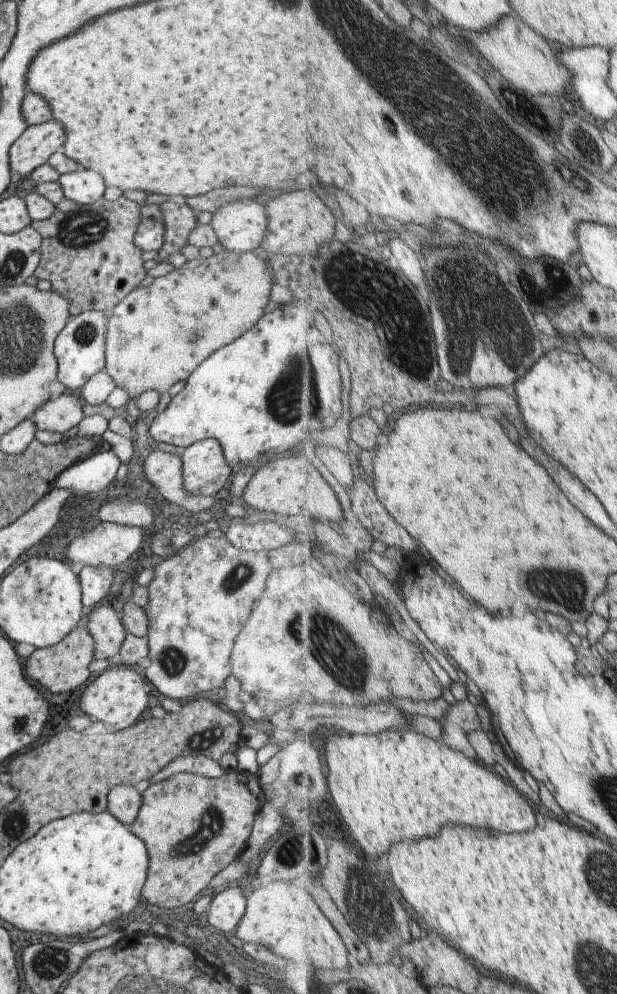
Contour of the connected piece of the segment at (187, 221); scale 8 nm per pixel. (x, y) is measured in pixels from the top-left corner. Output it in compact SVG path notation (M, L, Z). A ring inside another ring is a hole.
M171 198L166 202L160 202L164 222L163 242L156 255L158 263L166 261L166 258L187 242L186 238L191 229L198 224L195 212L182 199Z

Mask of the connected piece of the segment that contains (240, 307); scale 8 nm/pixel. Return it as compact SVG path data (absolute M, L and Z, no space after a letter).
M225 250L207 258L198 256L179 268L154 278L147 286L135 287L111 311L106 326L104 371L134 399L145 390L163 393L179 380L185 380L193 369L213 351L228 345L253 326L269 301L269 289L280 276L277 264L267 264L251 251L229 253Z

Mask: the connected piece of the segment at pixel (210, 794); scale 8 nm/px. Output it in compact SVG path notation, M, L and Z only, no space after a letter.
M235 768L225 770L225 772L216 779L208 779L202 777L201 775L187 774L187 773L175 773L171 776L168 776L163 780L163 784L161 782L155 782L155 784L151 784L151 786L147 786L143 792L141 792L141 808L139 808L139 812L137 812L137 818L131 823L131 834L134 834L143 844L145 844L145 848L148 854L148 867L146 872L146 877L144 880L144 885L141 886L140 890L140 898L143 901L146 901L148 905L155 906L157 911L162 910L170 910L175 909L176 906L185 906L185 904L189 904L193 898L195 898L195 894L199 892L199 890L203 890L209 884L211 877L219 870L223 870L231 861L233 861L242 851L244 844L248 840L248 836L251 833L251 814L255 812L255 810L259 810L259 807L262 803L262 798L255 798L255 796L251 796L251 792L247 790L247 784L245 782L239 782L237 780L237 776L239 773Z

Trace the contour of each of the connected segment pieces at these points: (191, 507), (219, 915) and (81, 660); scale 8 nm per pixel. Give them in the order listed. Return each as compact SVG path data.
M179 450L174 454L149 451L142 462L142 477L156 490L162 500L169 504L177 504L185 510L196 514L201 510L214 509L215 497L206 498L201 495L186 495L182 489L182 464Z
M230 884L228 888L221 890L211 898L206 910L209 926L224 933L233 931L243 916L245 905L246 898L242 890Z
M83 626L73 627L57 644L36 648L25 659L25 674L53 694L63 694L79 688L89 676L89 662L93 659L93 641Z

